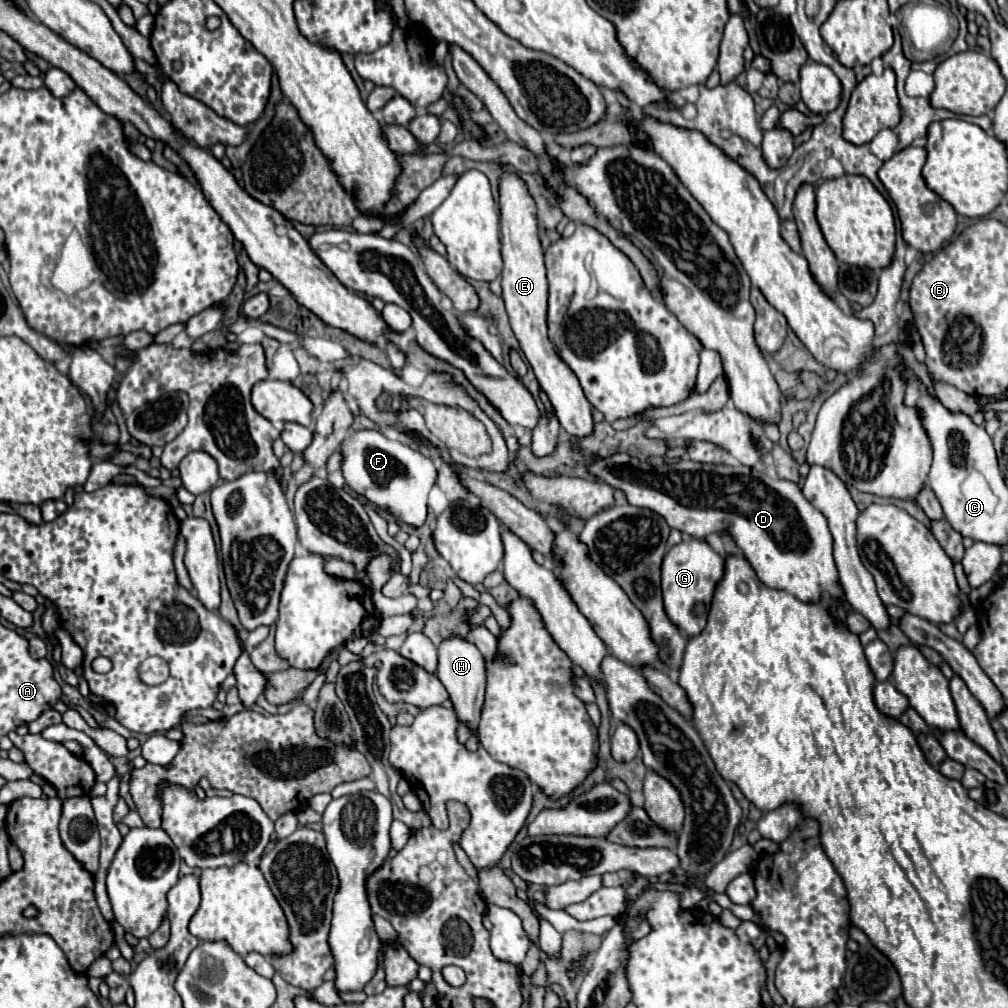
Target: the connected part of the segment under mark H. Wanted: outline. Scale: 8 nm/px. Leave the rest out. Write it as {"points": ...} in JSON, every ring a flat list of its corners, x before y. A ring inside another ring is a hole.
{"points":[[461,637,445,639,439,647,437,677,449,693,459,725,465,725,471,731,471,735,477,735,477,723,479,723,483,695,485,695,485,665,483,665,483,655,479,653,479,649,475,645,469,645]]}

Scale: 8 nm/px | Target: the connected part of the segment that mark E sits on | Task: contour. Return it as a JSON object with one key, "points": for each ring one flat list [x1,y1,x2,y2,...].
{"points":[[503,175,501,179,501,255,503,255,503,301,509,313,511,329,519,341,519,347,535,371,541,389,547,393,561,427,575,437,585,437,593,431,591,405,583,395,583,389,575,373,561,361,547,335,547,275,543,265,543,249,537,235,535,203,527,193,527,187,515,175]]}

